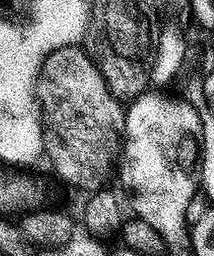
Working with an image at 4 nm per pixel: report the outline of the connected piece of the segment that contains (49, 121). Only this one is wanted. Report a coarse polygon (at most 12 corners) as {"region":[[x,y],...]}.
{"region":[[83,48],[36,81],[44,157],[76,189],[118,169],[125,106]]}

